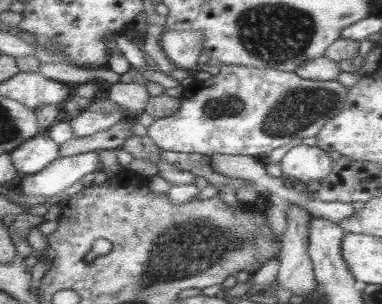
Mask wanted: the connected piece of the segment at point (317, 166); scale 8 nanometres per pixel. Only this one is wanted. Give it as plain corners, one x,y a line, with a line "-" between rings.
293,145
280,159
281,173
287,175
288,182
308,183
308,181
320,181
331,168
332,158
324,150
316,146

